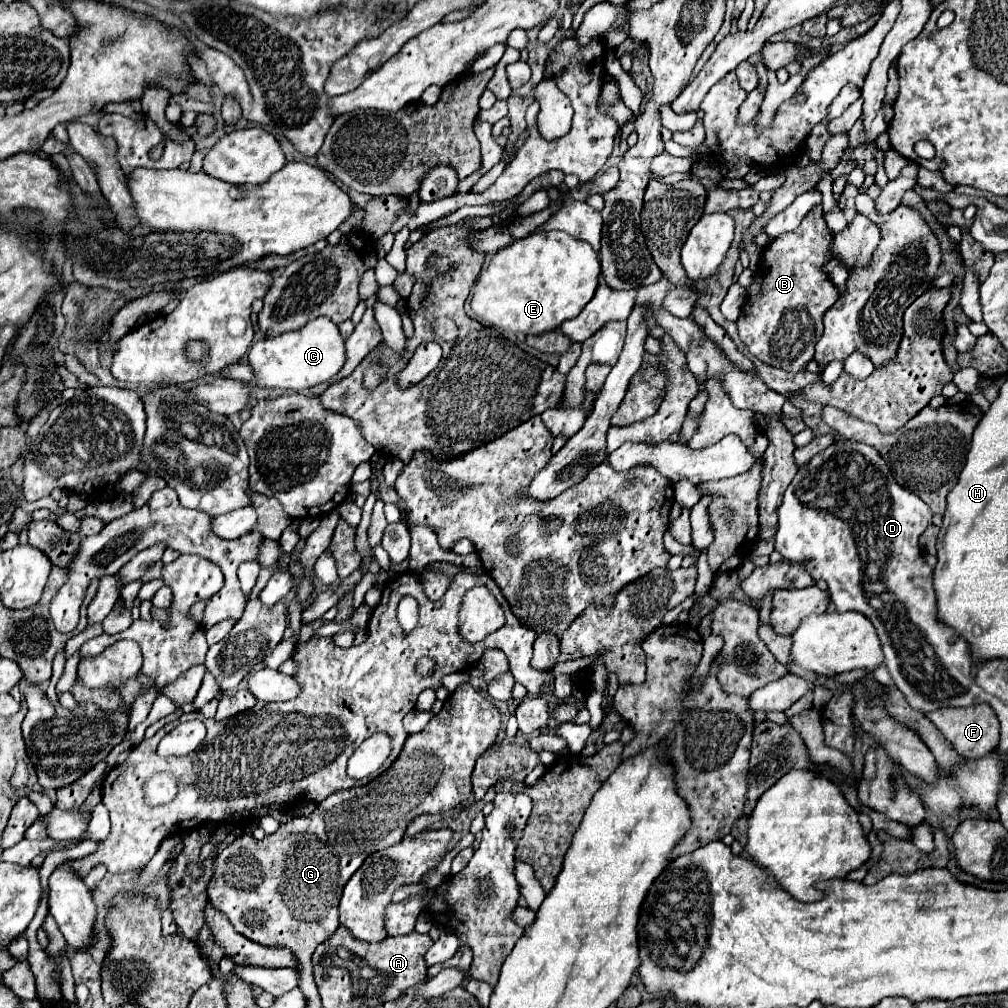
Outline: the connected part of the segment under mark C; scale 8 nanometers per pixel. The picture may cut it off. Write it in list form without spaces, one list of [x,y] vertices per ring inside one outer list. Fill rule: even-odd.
[[[327,317],[311,319],[307,327],[297,331],[287,331],[273,339],[261,339],[249,351],[249,365],[255,369],[257,385],[271,389],[301,391],[319,383],[327,383],[329,379],[337,377],[345,361],[345,339],[339,333],[339,327]]]

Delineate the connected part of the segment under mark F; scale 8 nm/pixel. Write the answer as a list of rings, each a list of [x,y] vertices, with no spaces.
[[[987,703],[971,705],[971,707],[943,707],[939,711],[927,713],[927,719],[953,743],[959,755],[965,759],[981,759],[997,749],[999,743],[999,721],[995,711]]]

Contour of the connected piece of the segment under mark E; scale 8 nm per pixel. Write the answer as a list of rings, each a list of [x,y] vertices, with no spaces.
[[[563,231],[533,233],[495,253],[489,267],[479,275],[471,309],[479,319],[499,329],[541,335],[581,313],[597,289],[599,275],[599,257],[589,243]]]

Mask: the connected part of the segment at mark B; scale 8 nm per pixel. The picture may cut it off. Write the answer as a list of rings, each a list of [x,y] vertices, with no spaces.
[[[819,203],[793,233],[781,235],[765,247],[755,281],[747,289],[749,301],[737,319],[741,341],[749,347],[749,353],[763,363],[797,373],[813,359],[815,343],[819,335],[823,335],[823,311],[839,299],[839,289],[821,271],[821,265],[831,259],[829,245],[831,231],[821,217]]]

